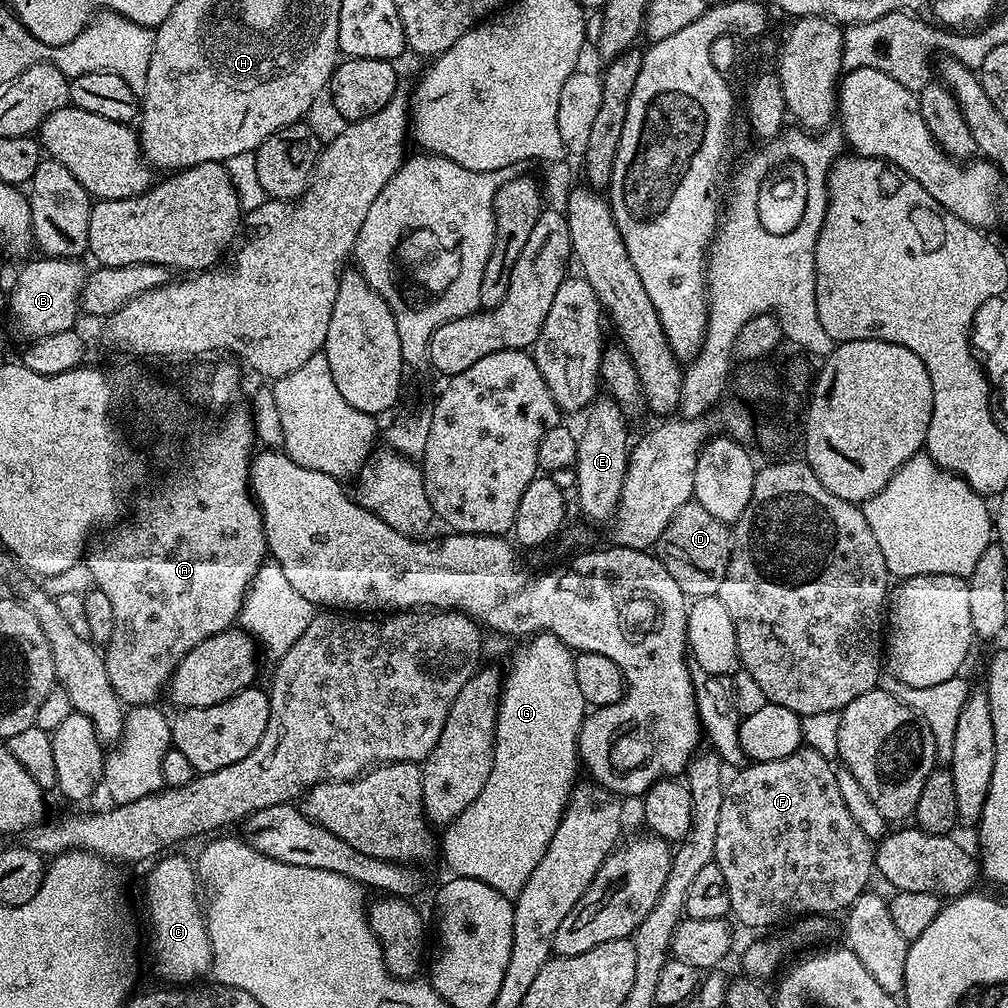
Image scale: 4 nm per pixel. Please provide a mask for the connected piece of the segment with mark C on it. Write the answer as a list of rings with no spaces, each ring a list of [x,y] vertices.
[[[176,854],[157,859],[151,865],[152,873],[148,876],[148,912],[152,915],[152,960],[156,963],[156,972],[162,979],[172,980],[168,982],[176,986],[192,986],[209,975],[212,967],[212,943],[208,937],[201,897],[200,900],[196,897],[197,869],[193,861],[191,864],[186,857],[172,855]]]

